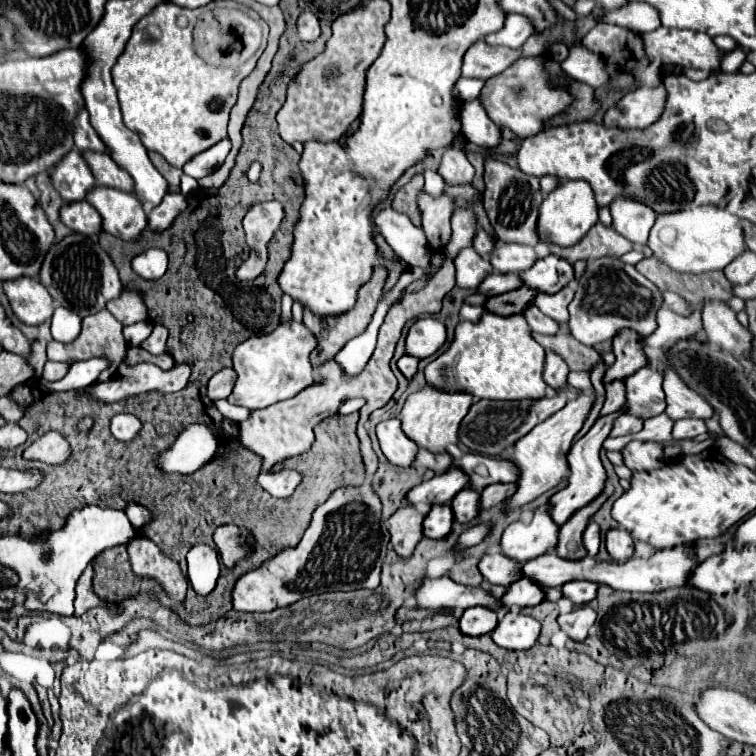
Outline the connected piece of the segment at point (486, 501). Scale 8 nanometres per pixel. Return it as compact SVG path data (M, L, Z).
M496 483L496 485L488 485L484 487L482 495L480 495L480 505L482 509L490 509L494 505L500 505L504 501L508 501L512 497L512 491L516 491L516 483Z

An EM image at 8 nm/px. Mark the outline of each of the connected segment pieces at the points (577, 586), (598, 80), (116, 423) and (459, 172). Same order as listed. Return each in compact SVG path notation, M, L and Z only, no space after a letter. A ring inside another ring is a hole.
M568 581L562 585L564 597L572 599L576 605L590 603L596 597L596 591L598 591L598 583L592 581Z
M572 47L568 59L562 63L562 69L568 75L584 75L584 83L600 91L609 77L604 71L604 61L590 53L586 47Z
M129 413L115 415L110 424L110 430L114 437L125 442L135 438L141 427L141 421Z
M462 143L452 145L452 149L448 149L442 155L442 161L438 167L438 175L444 177L444 181L448 185L472 183L472 177L474 177L474 167L466 159L466 155L460 151L460 147L462 147Z

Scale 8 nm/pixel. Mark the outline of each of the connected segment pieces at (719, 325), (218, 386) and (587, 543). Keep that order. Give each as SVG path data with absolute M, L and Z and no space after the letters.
M720 299L704 301L702 323L704 323L704 331L708 333L708 341L718 343L734 357L742 359L750 349L752 335L748 333L746 327L738 323L734 311L728 307L726 301Z
M222 369L208 381L208 397L212 401L228 399L230 391L236 383L236 371L234 369Z
M590 521L584 531L584 547L590 557L596 557L598 547L600 547L600 527L596 521Z

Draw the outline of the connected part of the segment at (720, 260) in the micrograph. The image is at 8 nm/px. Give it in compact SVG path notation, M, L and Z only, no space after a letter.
M714 205L658 215L648 237L648 247L656 259L682 273L722 271L728 263L746 251L740 219L730 211Z

